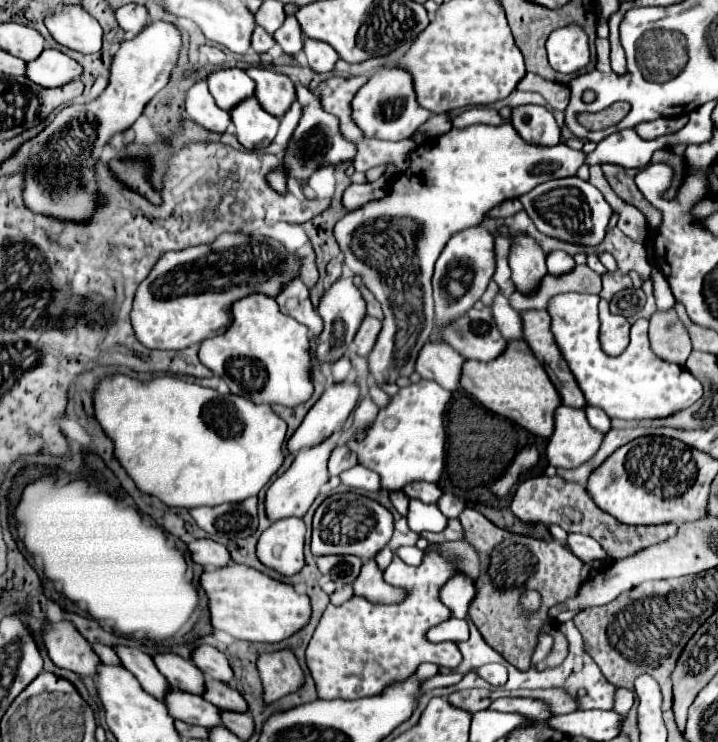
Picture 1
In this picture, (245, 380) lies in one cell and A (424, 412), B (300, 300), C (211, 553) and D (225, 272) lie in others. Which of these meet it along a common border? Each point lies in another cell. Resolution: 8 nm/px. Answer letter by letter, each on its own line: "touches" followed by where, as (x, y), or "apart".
A: apart
B: touches (291, 316)
C: apart
D: touches (231, 311)

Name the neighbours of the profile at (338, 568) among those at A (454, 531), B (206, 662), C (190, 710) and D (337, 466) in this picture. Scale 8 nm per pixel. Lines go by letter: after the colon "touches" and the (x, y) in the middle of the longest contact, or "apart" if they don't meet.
A: apart
B: apart
C: apart
D: apart

